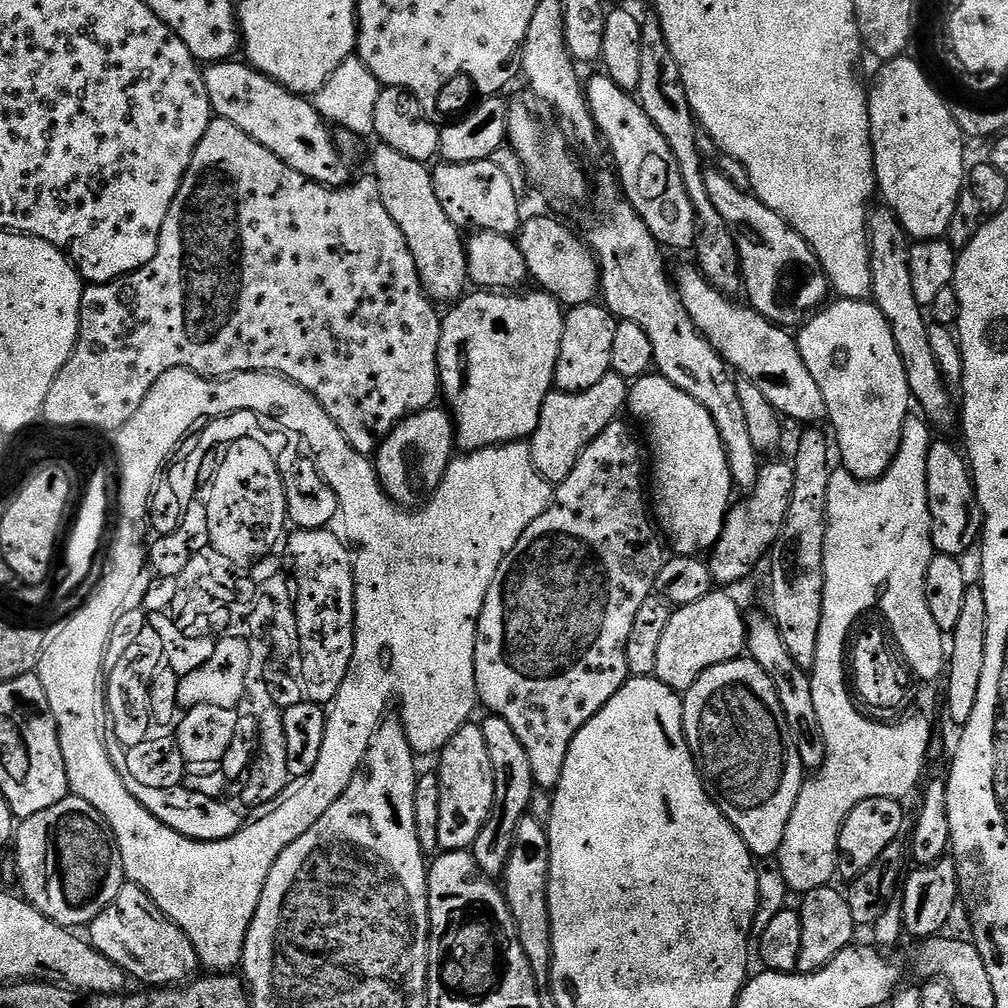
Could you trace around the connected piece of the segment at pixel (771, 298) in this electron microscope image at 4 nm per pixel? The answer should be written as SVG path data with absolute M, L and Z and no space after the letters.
M709 167L704 174L706 194L710 194L714 210L722 214L722 222L726 222L736 243L742 288L745 293L748 291L747 303L771 324L789 330L799 329L830 296L828 275L821 268L820 259L806 238L789 228L777 212L770 210L770 206L763 204L751 191L744 189L743 192L726 173L714 167Z

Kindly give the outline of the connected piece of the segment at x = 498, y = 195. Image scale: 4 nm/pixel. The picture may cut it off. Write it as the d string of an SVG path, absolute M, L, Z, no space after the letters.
M492 160L437 163L432 168L432 181L434 194L438 194L438 202L442 202L442 210L446 210L450 222L454 222L457 228L497 232L510 237L515 237L519 233L522 223L521 197L516 195L509 179Z

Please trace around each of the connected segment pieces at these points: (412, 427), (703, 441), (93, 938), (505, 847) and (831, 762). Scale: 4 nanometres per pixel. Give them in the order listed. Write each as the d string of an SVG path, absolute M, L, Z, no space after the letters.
M443 407L423 408L421 412L407 416L399 426L392 430L389 436L384 437L384 441L380 443L380 449L376 451L374 457L376 476L380 480L380 485L384 487L384 493L398 506L423 505L429 495L436 491L436 487L440 485L446 474L448 465L452 463L454 459L452 448L454 449L455 444L456 426L451 415Z
M659 374L642 376L629 387L626 408L629 413L632 411L633 418L644 427L643 439L646 444L648 439L649 446L656 451L656 492L660 495L659 527L662 532L664 527L667 547L672 547L671 551L678 556L699 557L707 553L720 541L724 519L728 517L729 507L734 500L728 455L722 446L718 426L714 426L714 420L702 402L690 398L686 390L678 390L678 386Z
M125 883L124 888L118 890L118 898L114 898L114 902L110 902L110 906L106 906L106 910L102 910L102 914L98 914L98 918L87 925L86 936L101 956L105 956L111 964L117 964L131 979L133 976L141 980L144 983L141 985L180 986L197 975L198 961L190 938L137 884Z
M489 715L488 721L480 724L482 734L486 734L486 746L490 750L490 762L494 766L494 806L488 815L488 821L478 834L478 838L471 846L472 857L480 871L489 878L496 878L508 865L508 859L514 846L514 838L518 822L528 811L532 801L534 785L532 771L530 770L530 758L526 758L526 750L522 750L522 742L514 734L514 729L506 723L506 718L498 718Z
M909 414L906 422L902 426L902 442L898 446L898 454L894 458L894 462L890 466L890 470L886 470L886 474L882 474L882 478L877 480L855 480L851 474L843 470L833 471L830 478L830 490L826 490L826 498L828 499L828 529L826 530L826 542L824 543L824 601L822 602L822 623L818 632L818 649L815 654L814 666L810 669L812 678L812 689L814 690L814 710L818 714L818 726L822 726L822 738L826 738L826 758L824 765L815 769L813 778L805 779L802 790L798 794L798 802L794 802L794 814L790 814L790 822L786 822L786 834L782 838L782 846L778 853L778 859L782 868L782 875L788 883L789 889L800 891L802 893L810 890L818 890L819 888L829 887L837 879L838 873L836 870L836 851L838 850L838 834L842 830L842 822L846 822L846 814L850 814L850 810L854 810L854 806L858 806L858 802L866 802L866 798L894 798L898 801L903 801L904 796L908 796L916 788L916 783L920 780L920 775L924 772L924 759L928 756L928 747L932 744L932 724L927 720L924 713L915 708L916 696L922 681L930 682L945 675L946 672L946 636L938 630L938 622L934 622L934 617L930 615L930 606L926 606L926 586L924 579L926 578L926 570L930 566L934 555L932 547L932 519L930 518L930 502L926 494L926 458L930 454L930 446L934 442L932 436L933 429L930 427L929 421L920 414Z

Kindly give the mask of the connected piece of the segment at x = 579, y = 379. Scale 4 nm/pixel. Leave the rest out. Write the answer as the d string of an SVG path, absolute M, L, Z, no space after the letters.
M591 302L580 304L576 307L569 307L564 318L564 333L562 334L562 346L556 363L555 387L561 392L581 392L590 390L590 386L602 382L606 374L612 371L610 362L610 350L614 346L614 330L617 326L617 319L604 307L603 303Z

